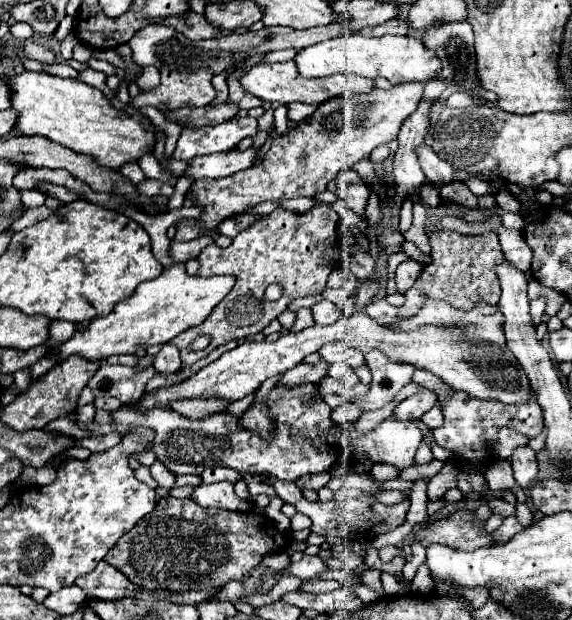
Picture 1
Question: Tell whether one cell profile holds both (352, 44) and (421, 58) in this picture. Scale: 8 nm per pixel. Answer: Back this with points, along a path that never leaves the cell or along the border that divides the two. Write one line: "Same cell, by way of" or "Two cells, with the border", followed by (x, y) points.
Same cell, by way of (406, 54)

